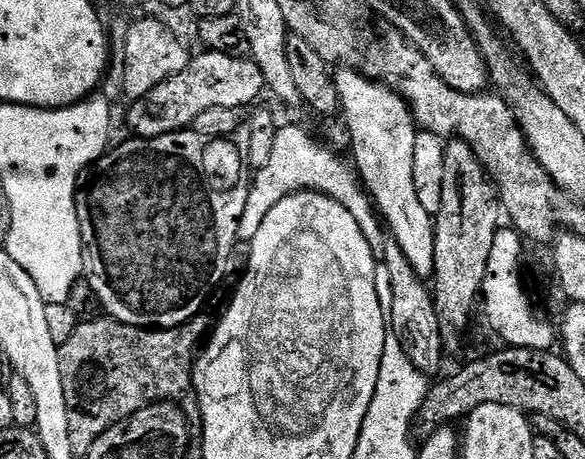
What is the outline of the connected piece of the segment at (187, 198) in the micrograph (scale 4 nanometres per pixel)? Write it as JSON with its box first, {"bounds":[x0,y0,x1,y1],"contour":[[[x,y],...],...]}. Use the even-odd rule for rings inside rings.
{"bounds":[77,131,249,329],"contour":[[[182,131],[159,135],[158,138],[130,139],[117,148],[110,148],[104,157],[101,157],[88,170],[87,176],[77,186],[77,214],[79,215],[79,227],[81,228],[81,242],[85,252],[84,280],[95,287],[95,295],[99,295],[102,310],[112,320],[121,321],[124,325],[139,325],[142,327],[156,327],[159,329],[174,329],[176,325],[182,325],[198,316],[205,305],[205,300],[213,293],[213,288],[225,277],[229,269],[229,260],[233,257],[233,248],[239,245],[237,232],[239,231],[239,219],[243,219],[243,207],[247,207],[249,197],[229,197],[233,194],[233,181],[237,181],[237,153],[238,146],[229,139],[209,139],[200,146],[199,138],[192,131]],[[201,152],[205,161],[193,161],[195,154]]]}

